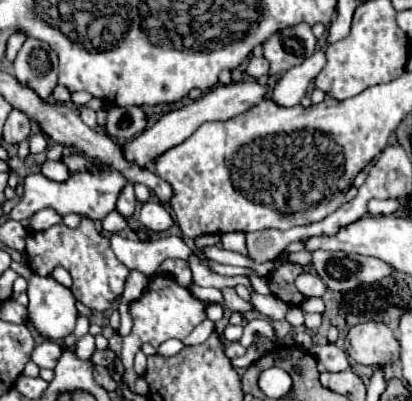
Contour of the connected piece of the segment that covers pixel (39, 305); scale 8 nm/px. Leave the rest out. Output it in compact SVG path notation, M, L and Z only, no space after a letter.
M32 274L28 278L28 298L30 322L40 334L58 340L74 330L78 312L70 288L62 286L52 276Z

